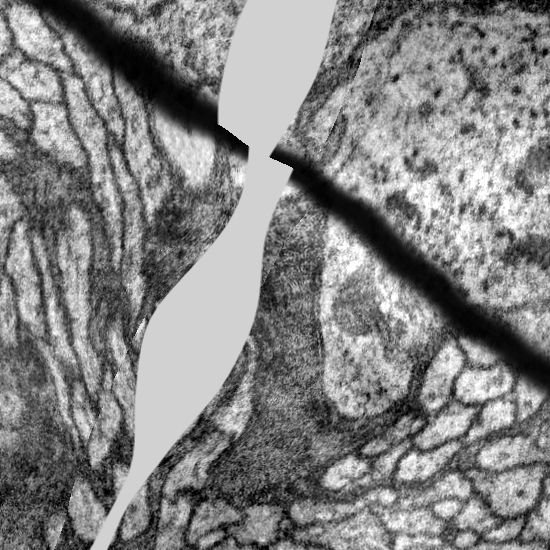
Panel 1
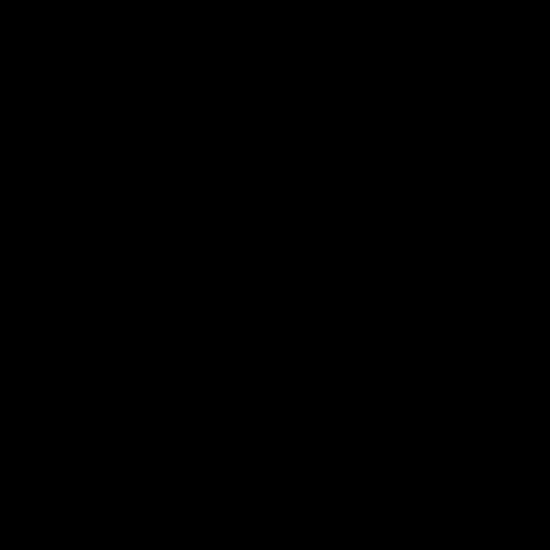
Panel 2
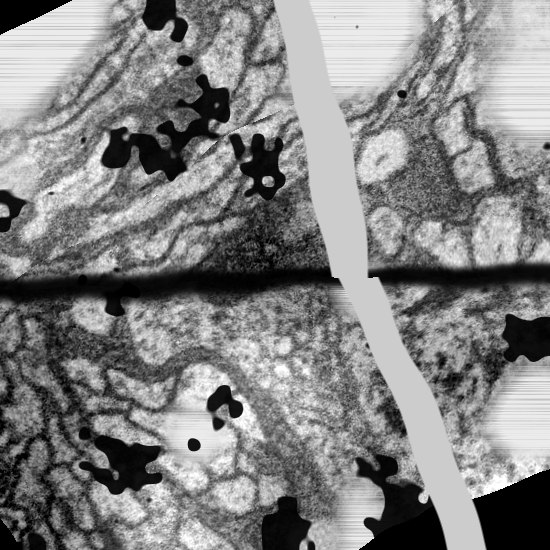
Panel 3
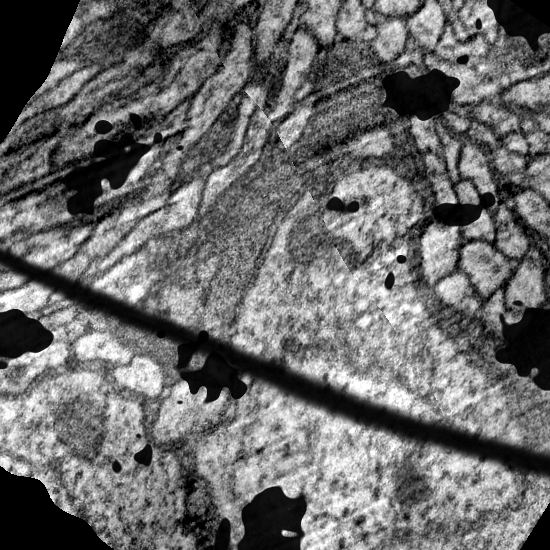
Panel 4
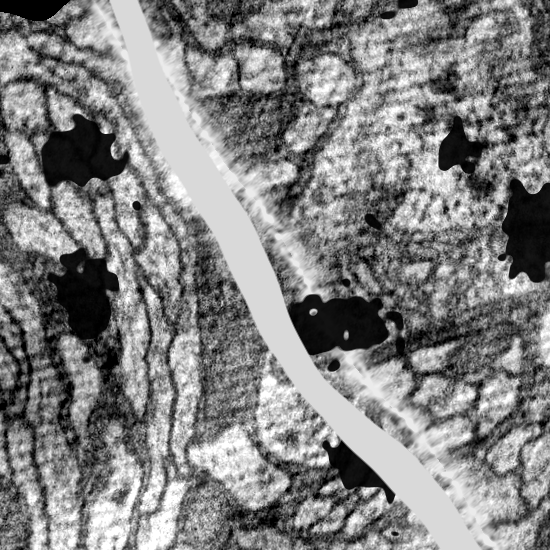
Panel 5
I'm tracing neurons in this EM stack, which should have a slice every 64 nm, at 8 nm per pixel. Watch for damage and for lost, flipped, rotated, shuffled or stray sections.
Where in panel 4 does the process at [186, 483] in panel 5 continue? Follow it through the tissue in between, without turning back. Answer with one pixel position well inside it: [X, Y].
[319, 18]

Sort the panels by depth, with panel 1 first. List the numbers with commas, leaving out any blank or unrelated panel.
1, 4, 3, 5

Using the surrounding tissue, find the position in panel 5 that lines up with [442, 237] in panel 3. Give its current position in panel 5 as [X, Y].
[300, 122]

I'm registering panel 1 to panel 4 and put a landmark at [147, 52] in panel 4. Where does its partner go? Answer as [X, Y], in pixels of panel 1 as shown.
[37, 400]

